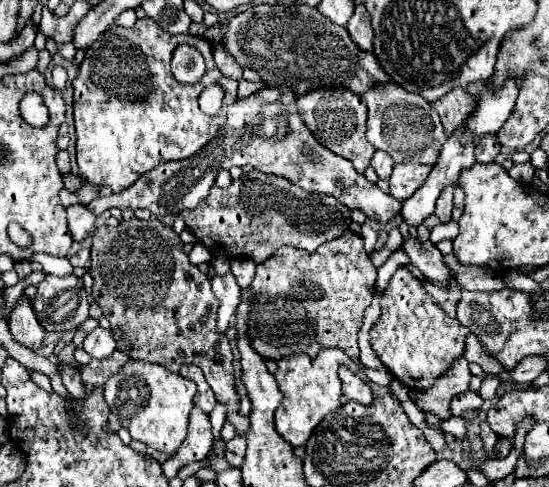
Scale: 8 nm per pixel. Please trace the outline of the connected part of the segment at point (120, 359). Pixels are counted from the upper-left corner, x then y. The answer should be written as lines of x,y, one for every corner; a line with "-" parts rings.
115,351
113,355
105,357
105,359
91,359
87,365
83,365
79,369
81,373
81,379
83,379
83,385
87,387
103,387
105,381
121,369
121,365
125,365
129,357
121,351

